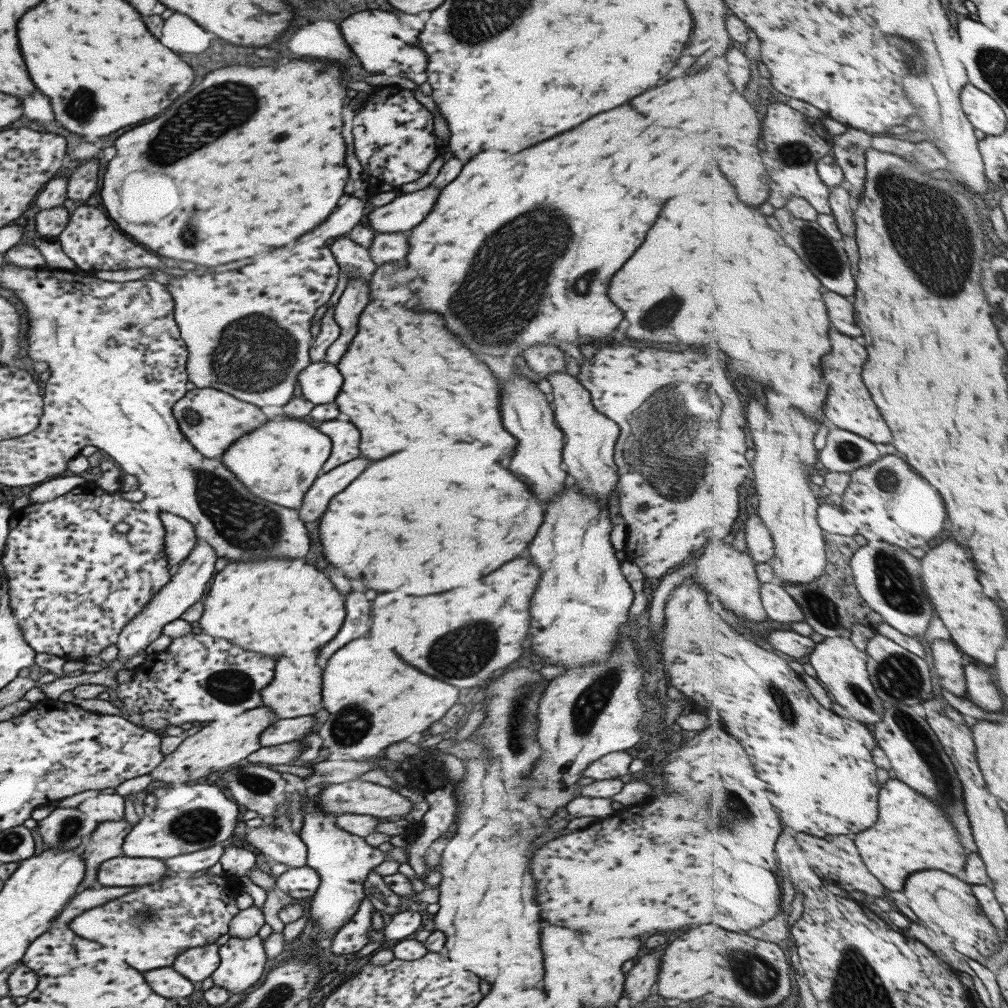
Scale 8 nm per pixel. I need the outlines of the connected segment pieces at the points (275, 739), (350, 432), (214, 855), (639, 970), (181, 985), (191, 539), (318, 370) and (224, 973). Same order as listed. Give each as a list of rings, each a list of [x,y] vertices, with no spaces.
[[[314,715],[287,719],[277,718],[261,734],[260,746],[276,746],[277,744],[301,740],[309,732],[313,732],[313,728],[317,725],[317,718]]]
[[[344,417],[318,423],[317,429],[331,438],[331,455],[322,467],[322,473],[361,455],[360,432]]]
[[[219,844],[197,850],[194,854],[176,855],[166,859],[165,865],[177,873],[202,873],[219,862],[225,848]]]
[[[650,952],[638,960],[632,972],[625,975],[624,993],[630,994],[632,1002],[640,1002],[650,994],[652,984],[656,982],[656,976],[660,972],[660,954],[662,952]]]
[[[160,968],[160,970],[148,970],[144,974],[150,988],[164,996],[164,998],[189,997],[194,992],[194,983],[184,978],[172,968]]]
[[[160,512],[165,528],[164,554],[168,558],[168,568],[177,568],[192,552],[198,542],[194,526],[185,518],[172,513]]]
[[[324,360],[311,362],[297,374],[302,396],[315,405],[334,402],[343,380],[338,367]]]
[[[258,935],[250,938],[230,937],[221,947],[219,947],[221,958],[218,968],[211,974],[211,978],[216,986],[225,988],[230,994],[244,994],[250,990],[257,980],[264,974],[266,966],[266,950],[264,941]]]

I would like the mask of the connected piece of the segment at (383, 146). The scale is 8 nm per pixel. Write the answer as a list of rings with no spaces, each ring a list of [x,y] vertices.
[[[393,87],[375,89],[356,113],[353,126],[355,153],[363,168],[361,179],[370,187],[370,194],[398,191],[402,184],[418,180],[440,153],[434,135],[433,114],[416,100],[410,90]]]

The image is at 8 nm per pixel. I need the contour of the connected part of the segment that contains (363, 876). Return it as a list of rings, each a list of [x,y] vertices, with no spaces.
[[[314,785],[306,789],[308,802],[304,807],[304,826],[299,835],[307,846],[307,865],[317,870],[321,878],[320,886],[307,904],[310,908],[310,919],[314,920],[314,924],[322,925],[322,930],[316,934],[314,942],[319,944],[318,948],[325,949],[339,928],[342,928],[358,910],[361,900],[365,897],[363,887],[370,871],[388,859],[394,859],[401,864],[409,860],[409,855],[407,847],[403,849],[394,846],[390,850],[380,850],[368,845],[362,837],[340,830],[336,826],[337,816],[323,813],[315,803],[323,788],[325,785]]]

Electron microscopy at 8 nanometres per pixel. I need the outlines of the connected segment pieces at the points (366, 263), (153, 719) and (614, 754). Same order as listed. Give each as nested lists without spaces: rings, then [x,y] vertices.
[[[346,234],[337,237],[329,249],[332,251],[340,268],[344,268],[348,272],[348,280],[352,277],[360,277],[370,282],[376,264],[372,260],[369,247],[365,247],[360,243],[356,244]]]
[[[190,632],[186,636],[173,639],[165,651],[147,655],[145,661],[135,668],[132,680],[118,684],[116,692],[111,692],[111,701],[121,710],[122,717],[126,720],[139,727],[150,726],[160,732],[163,732],[166,726],[178,726],[184,722],[233,718],[263,705],[260,690],[272,682],[274,664],[276,664],[274,658],[242,650],[222,638],[214,638],[206,633]]]
[[[612,751],[598,760],[594,759],[583,770],[583,776],[590,776],[595,780],[619,779],[628,774],[628,766],[632,760],[632,756],[626,751]]]

